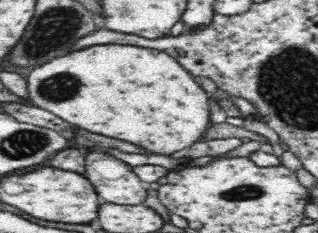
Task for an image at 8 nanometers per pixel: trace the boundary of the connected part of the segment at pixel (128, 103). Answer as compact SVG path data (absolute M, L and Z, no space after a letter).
M115 44L86 47L36 66L26 82L32 105L61 117L71 127L133 143L147 154L171 157L182 149L205 141L205 135L213 125L209 93L177 60L157 49Z

